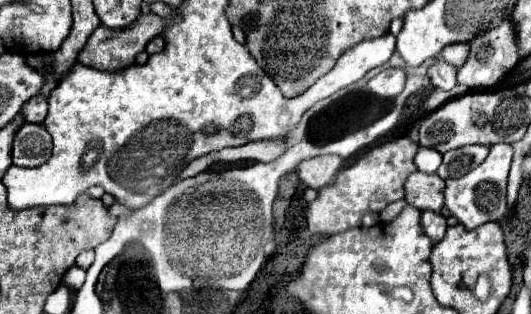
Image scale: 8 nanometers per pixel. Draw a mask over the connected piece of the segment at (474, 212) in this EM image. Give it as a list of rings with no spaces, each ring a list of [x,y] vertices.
[[[496,143],[490,147],[486,161],[460,179],[446,179],[446,207],[466,227],[476,229],[488,221],[498,221],[506,215],[506,177],[512,161],[512,145]]]

